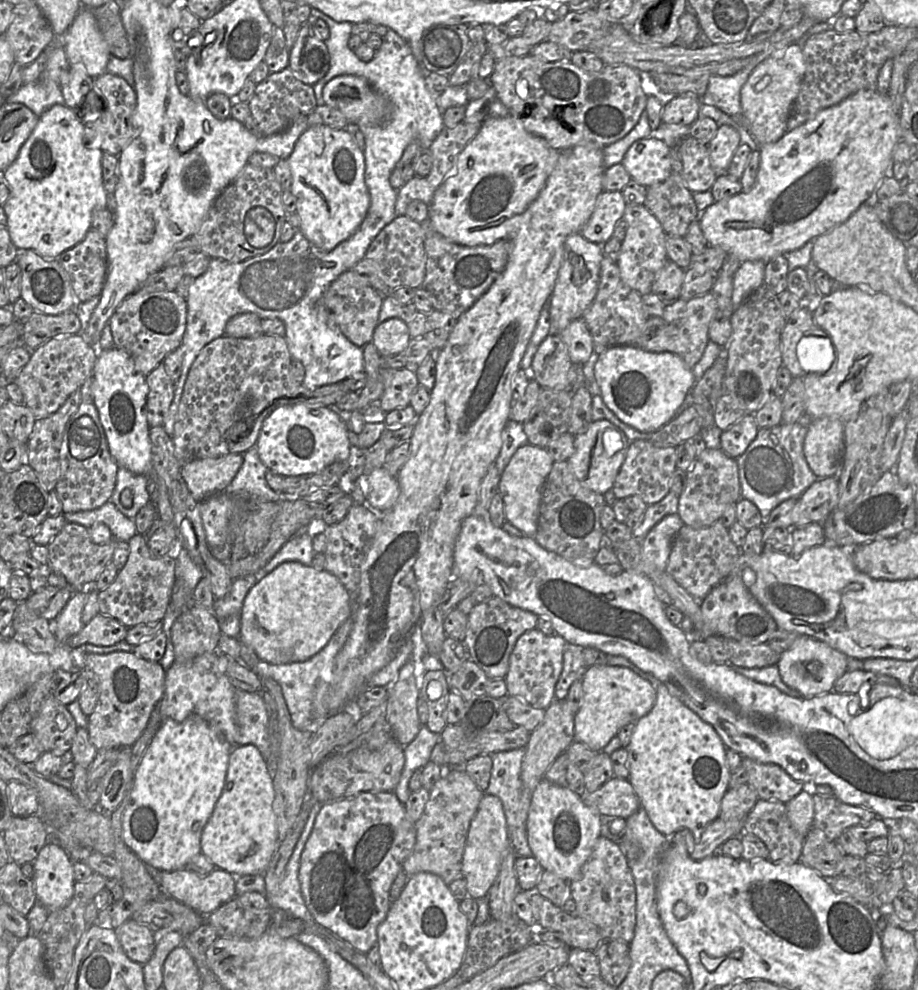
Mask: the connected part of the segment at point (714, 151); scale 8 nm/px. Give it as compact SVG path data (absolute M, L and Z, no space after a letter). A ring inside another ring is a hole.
M719 125L715 136L707 144L713 169L725 173L741 143L740 134L734 127Z

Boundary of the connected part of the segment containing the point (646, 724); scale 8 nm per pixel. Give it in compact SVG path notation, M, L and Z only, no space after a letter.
M659 682L652 709L635 723L630 743L626 747L629 770L627 780L640 800L640 806L644 807L650 821L661 834L669 837L681 829L688 829L697 843L707 826L718 818L722 798L729 789L731 771L726 760L727 748L710 724Z

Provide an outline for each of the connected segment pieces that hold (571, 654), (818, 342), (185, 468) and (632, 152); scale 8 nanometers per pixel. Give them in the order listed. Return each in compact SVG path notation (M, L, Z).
M569 644L563 653L563 669L555 686L555 699L564 700L569 692L571 685L582 679L587 670L583 660L582 647Z
M827 335L806 336L797 345L797 357L807 374L824 374L835 361L835 349Z
M243 454L194 459L181 466L181 476L196 501L225 491L243 463Z
M654 135L642 138L632 143L621 164L631 179L649 187L672 173L671 148Z

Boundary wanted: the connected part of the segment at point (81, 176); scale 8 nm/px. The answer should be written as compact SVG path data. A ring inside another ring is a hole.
M56 104L46 110L23 144L16 160L4 171L10 185L10 197L3 208L7 228L13 244L19 250L32 249L45 259L58 259L61 253L80 243L92 228L95 209L109 208L109 196L103 183L102 135L96 133L92 143L84 144L84 134L89 123L84 123L77 113L65 104Z

